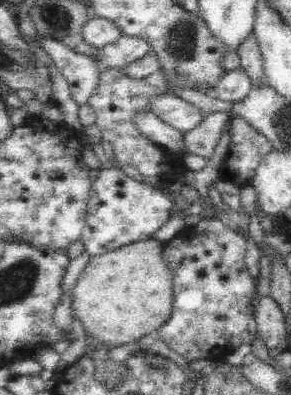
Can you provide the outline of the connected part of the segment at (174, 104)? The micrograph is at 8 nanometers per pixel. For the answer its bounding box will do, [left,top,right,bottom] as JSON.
[152,95,204,133]

